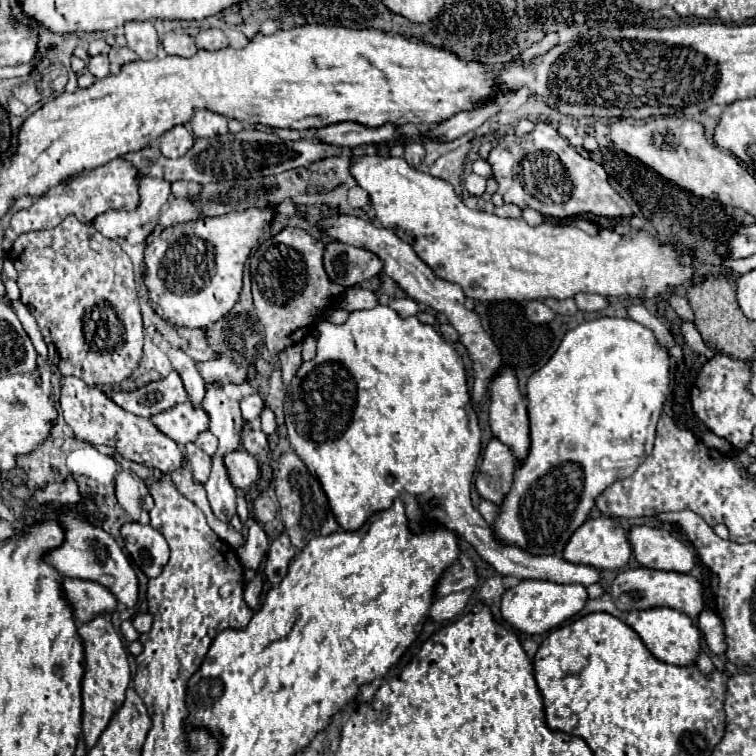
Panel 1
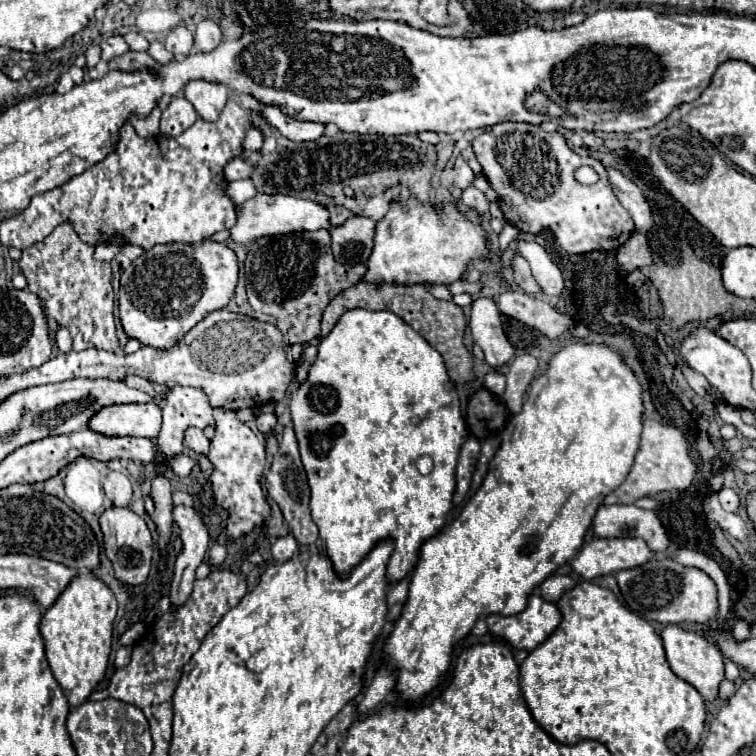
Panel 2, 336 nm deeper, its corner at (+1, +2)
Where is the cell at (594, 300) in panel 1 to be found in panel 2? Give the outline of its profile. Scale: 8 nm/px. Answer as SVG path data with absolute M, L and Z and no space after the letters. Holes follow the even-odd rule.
M519 242L521 256L529 262L531 272L543 292L547 296L561 296L563 292L563 276L561 270L553 264L549 254L543 250L541 244L537 242Z

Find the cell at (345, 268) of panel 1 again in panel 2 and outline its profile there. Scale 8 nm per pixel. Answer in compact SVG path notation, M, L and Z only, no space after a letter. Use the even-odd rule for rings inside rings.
M353 216L345 224L331 228L331 248L339 264L367 264L373 250L375 220Z

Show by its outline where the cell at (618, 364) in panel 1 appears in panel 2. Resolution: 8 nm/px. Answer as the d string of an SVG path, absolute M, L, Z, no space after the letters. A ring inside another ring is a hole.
M573 342L565 348L561 348L551 360L549 360L549 366L545 370L545 374L541 374L539 378L535 378L529 386L529 392L527 392L527 398L525 398L525 404L523 404L523 410L519 414L515 414L509 424L505 426L503 434L501 434L501 448L497 450L495 458L491 460L491 466L489 466L489 474L485 476L481 488L475 492L475 496L471 496L471 500L465 504L465 508L461 510L459 518L447 526L447 530L439 532L437 536L429 538L421 550L419 550L419 562L417 562L417 568L411 576L411 582L409 582L409 596L407 596L407 604L403 608L403 614L401 618L397 620L395 624L395 630L391 632L391 636L387 638L387 644L385 644L385 654L387 654L387 660L399 668L399 678L397 678L397 692L407 698L407 700L419 700L423 698L427 692L431 692L441 676L447 672L449 668L449 662L451 662L451 650L453 650L453 644L457 644L463 636L467 636L467 632L473 628L475 620L477 618L487 618L489 614L503 614L503 616L513 616L513 614L519 614L525 604L527 604L527 598L531 596L531 592L549 576L553 574L559 566L563 566L567 560L571 560L583 540L585 540L585 534L593 522L593 516L597 512L597 508L603 504L603 498L613 492L615 488L619 488L625 480L625 476L629 474L629 468L633 466L633 460L635 460L635 454L637 454L637 448L641 444L641 428L643 428L643 412L645 412L645 406L643 406L643 392L641 392L641 384L637 380L637 376L633 376L633 370L625 364L623 360L623 354L619 348L615 346L609 346L609 344L587 344L587 342Z

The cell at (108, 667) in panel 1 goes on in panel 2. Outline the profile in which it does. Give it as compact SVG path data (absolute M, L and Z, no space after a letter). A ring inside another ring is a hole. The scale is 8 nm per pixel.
M79 574L57 598L57 602L43 614L41 634L45 640L45 654L55 680L63 688L73 708L81 706L105 678L113 642L113 622L117 616L117 602L113 592L95 576Z

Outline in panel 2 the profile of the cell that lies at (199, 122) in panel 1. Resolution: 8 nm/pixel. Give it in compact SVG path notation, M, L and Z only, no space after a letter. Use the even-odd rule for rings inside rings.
M191 80L183 92L185 98L195 106L197 114L209 122L215 122L219 118L229 98L229 88L205 80Z

